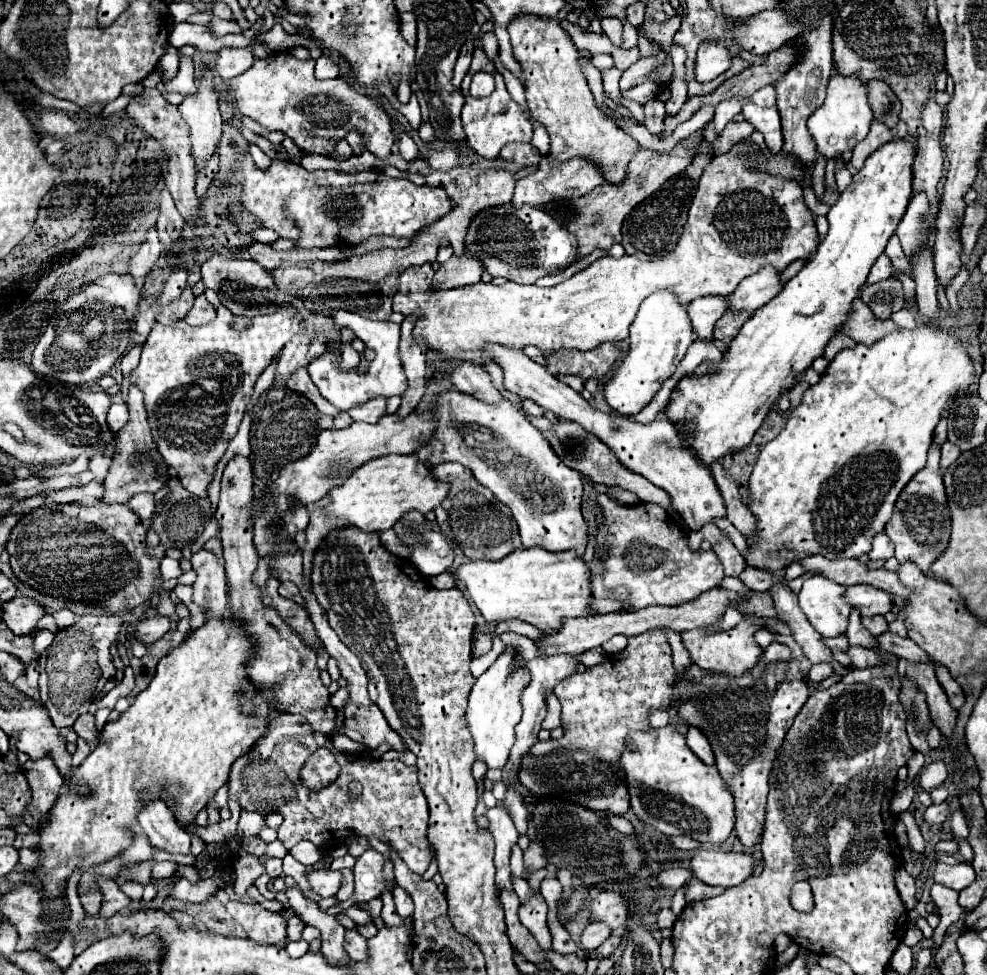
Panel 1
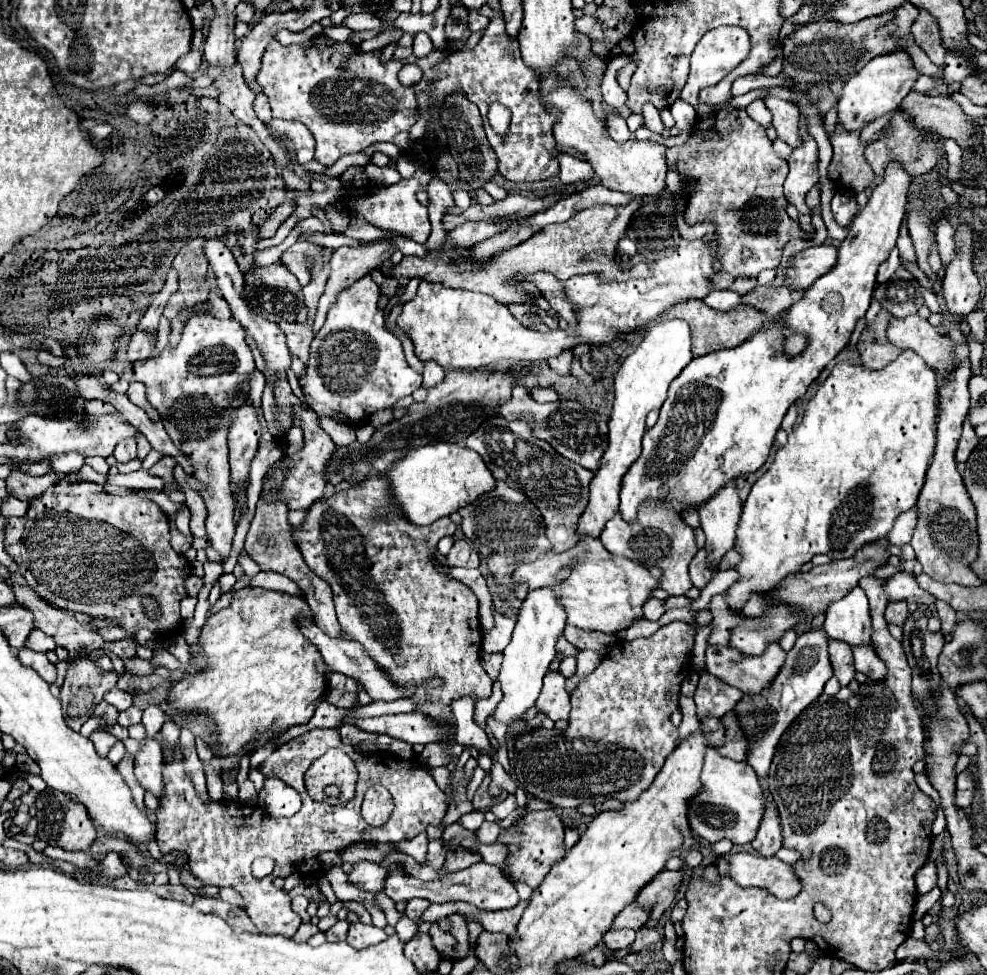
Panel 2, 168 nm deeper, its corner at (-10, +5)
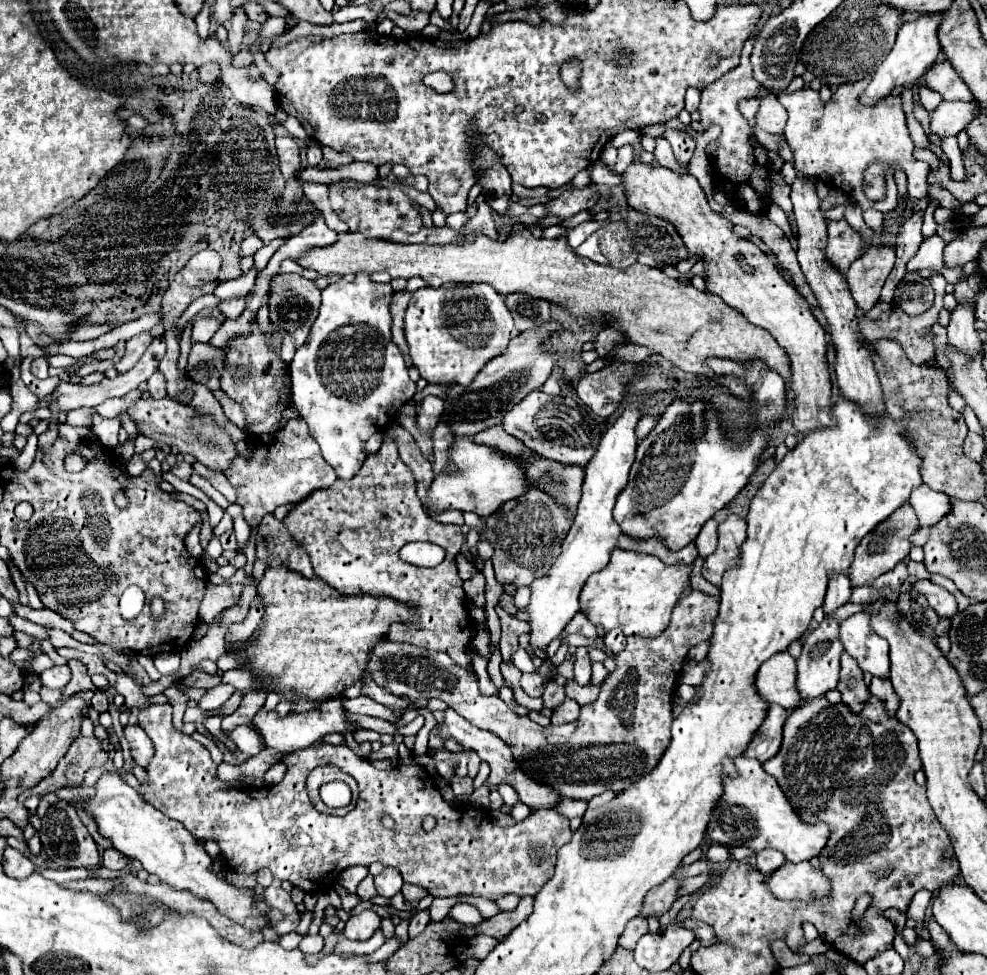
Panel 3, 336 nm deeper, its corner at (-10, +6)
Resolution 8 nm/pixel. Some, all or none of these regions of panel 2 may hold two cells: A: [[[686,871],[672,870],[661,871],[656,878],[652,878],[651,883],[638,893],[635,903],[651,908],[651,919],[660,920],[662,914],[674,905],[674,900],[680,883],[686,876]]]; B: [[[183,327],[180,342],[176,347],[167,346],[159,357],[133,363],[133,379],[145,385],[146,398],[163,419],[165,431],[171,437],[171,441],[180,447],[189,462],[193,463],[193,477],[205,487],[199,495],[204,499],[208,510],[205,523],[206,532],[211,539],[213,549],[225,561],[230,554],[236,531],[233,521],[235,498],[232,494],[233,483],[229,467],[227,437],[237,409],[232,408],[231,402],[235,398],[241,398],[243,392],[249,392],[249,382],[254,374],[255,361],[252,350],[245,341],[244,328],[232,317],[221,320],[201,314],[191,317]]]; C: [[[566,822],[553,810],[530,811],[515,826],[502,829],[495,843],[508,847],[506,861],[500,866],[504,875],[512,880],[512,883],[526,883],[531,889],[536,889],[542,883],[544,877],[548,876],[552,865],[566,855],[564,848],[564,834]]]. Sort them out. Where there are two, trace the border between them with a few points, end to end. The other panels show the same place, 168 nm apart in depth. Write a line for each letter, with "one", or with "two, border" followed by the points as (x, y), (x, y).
A: one
B: one
C: one

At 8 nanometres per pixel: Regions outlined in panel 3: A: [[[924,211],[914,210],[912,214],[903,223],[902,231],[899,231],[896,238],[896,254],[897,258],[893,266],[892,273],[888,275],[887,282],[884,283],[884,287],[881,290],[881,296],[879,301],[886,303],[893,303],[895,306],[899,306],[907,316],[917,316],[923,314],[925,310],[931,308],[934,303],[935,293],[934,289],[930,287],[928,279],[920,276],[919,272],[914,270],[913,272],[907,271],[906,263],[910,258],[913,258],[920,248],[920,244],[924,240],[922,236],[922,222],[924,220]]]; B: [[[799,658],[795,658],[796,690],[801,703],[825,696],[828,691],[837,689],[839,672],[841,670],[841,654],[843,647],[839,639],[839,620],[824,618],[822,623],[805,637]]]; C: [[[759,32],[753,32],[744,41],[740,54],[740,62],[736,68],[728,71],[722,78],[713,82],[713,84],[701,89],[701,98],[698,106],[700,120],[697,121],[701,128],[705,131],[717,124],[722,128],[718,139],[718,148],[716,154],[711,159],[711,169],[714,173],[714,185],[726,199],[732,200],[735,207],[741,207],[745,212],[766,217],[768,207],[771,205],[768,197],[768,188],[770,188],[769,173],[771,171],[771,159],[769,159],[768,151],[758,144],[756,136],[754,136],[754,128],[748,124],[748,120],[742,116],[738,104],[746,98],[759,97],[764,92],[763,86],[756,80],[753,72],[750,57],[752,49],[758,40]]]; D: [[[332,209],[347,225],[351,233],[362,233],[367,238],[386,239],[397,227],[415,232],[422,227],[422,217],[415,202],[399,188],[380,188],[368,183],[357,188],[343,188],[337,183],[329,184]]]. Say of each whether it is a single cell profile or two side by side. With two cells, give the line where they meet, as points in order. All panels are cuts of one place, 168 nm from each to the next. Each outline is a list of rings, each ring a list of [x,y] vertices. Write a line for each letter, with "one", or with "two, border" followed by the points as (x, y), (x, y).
A: two, border (906, 270), (896, 282), (892, 295), (893, 302)
B: one
C: one
D: one

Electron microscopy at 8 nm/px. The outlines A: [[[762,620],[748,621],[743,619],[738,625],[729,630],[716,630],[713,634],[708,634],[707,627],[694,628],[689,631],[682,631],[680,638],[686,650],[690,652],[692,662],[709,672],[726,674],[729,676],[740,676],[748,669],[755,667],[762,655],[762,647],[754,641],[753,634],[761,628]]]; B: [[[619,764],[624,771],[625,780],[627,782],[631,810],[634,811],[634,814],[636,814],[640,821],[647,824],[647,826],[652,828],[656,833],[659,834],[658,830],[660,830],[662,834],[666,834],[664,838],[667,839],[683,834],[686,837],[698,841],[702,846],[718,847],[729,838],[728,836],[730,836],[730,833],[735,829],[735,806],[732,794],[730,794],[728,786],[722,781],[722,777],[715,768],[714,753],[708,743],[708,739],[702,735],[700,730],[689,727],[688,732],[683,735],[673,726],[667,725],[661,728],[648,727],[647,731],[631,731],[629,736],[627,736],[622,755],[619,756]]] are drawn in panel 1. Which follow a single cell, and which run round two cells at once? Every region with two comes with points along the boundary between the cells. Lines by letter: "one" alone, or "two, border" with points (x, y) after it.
A: one
B: two, border (685, 735), (686, 745), (704, 763), (714, 765)

